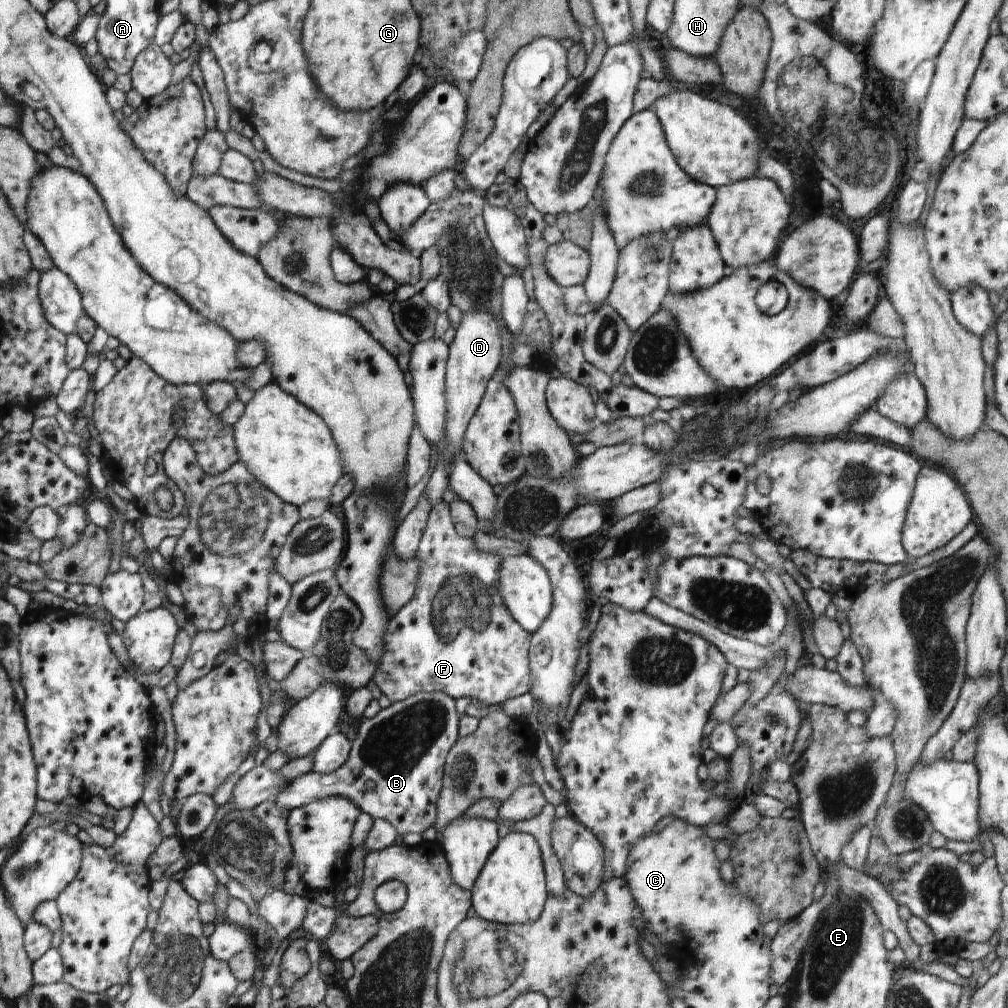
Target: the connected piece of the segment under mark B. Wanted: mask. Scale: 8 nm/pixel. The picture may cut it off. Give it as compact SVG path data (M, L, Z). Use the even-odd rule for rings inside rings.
M422 691L393 702L387 708L380 709L373 718L360 721L356 738L352 741L349 761L341 769L325 775L312 771L295 778L274 801L280 808L290 812L313 800L342 796L357 803L362 812L367 812L373 819L384 819L392 823L401 838L413 832L423 833L435 826L437 800L443 786L444 763L448 751L458 740L458 713L452 697L440 691Z

